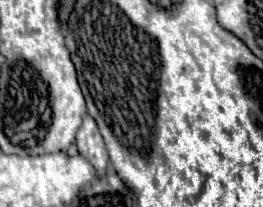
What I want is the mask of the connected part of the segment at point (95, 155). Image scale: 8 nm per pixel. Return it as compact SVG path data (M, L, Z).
M85 114L83 124L77 132L77 148L97 168L97 174L103 176L109 164L109 154L105 150L105 142L97 128L97 122L89 114Z

